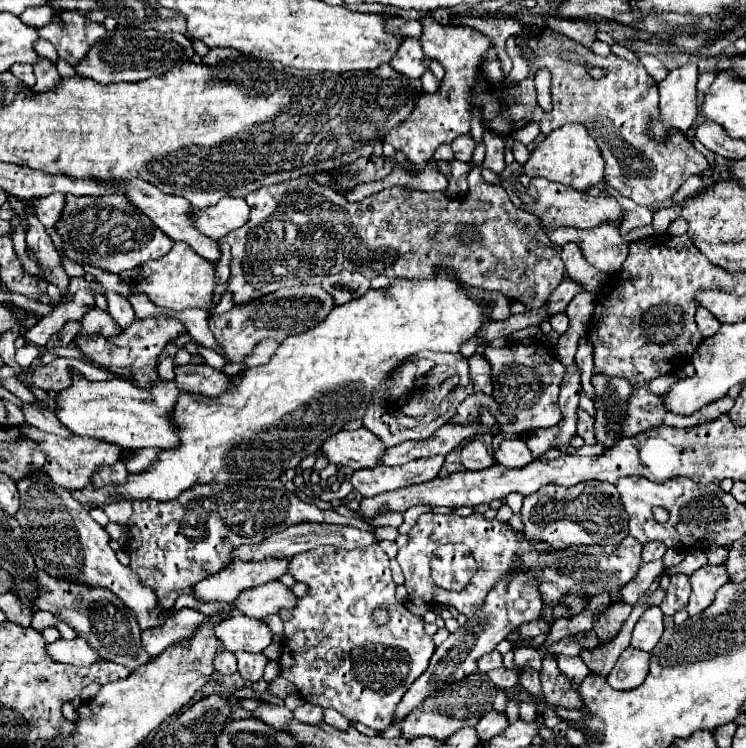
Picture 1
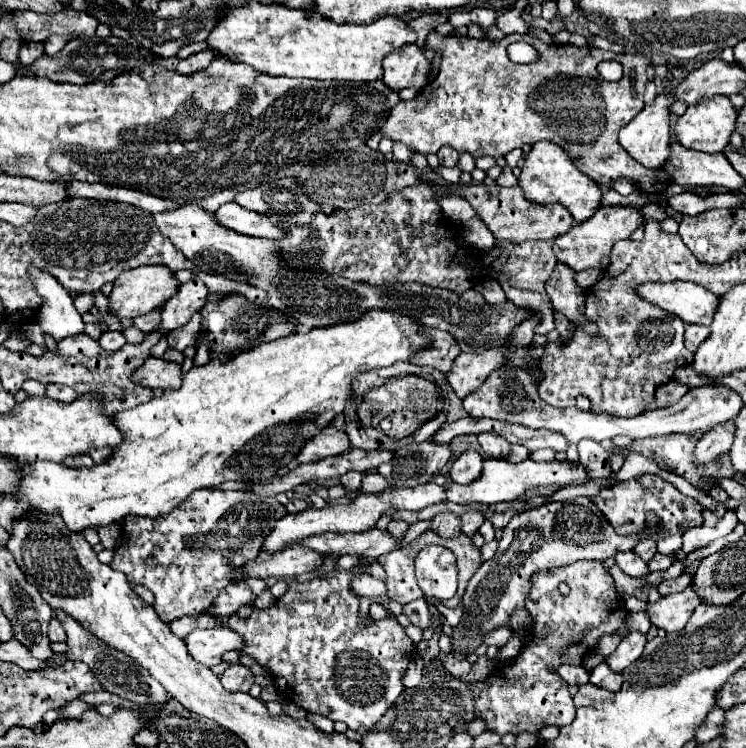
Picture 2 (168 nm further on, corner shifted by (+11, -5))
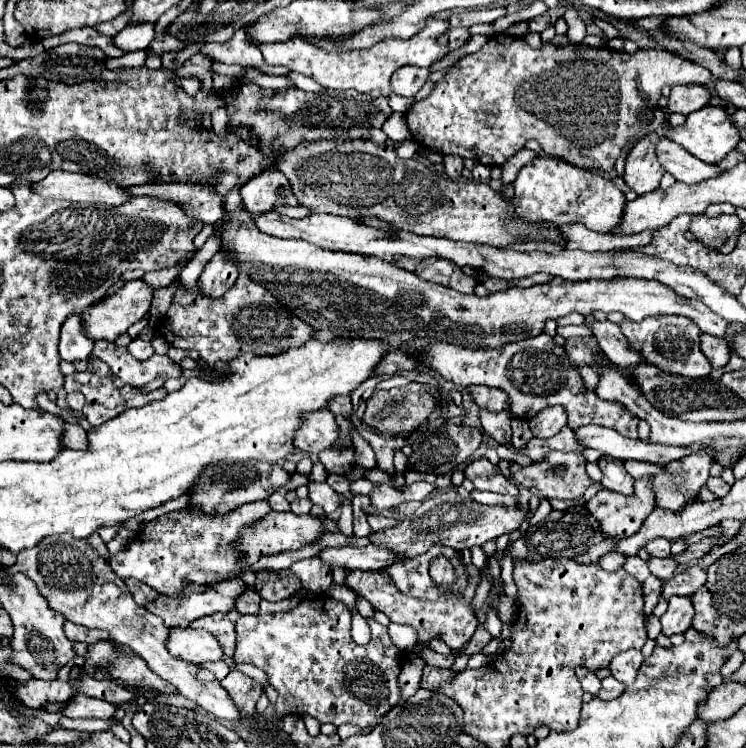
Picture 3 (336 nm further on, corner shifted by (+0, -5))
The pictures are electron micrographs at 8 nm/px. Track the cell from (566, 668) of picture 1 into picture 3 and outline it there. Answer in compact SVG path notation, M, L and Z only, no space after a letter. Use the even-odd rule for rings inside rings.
M580 666L580 668L576 668L576 676L578 676L578 680L580 680L580 684L582 684L582 690L584 690L584 692L596 694L596 692L600 690L600 680L596 678L596 674L594 674L592 670L588 670L588 668Z

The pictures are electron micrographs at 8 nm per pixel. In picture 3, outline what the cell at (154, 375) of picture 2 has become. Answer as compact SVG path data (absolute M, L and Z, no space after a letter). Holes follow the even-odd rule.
M94 342L92 358L106 362L112 374L130 386L144 386L156 378L166 380L180 376L180 366L168 356L154 354L148 360L136 360L126 348L116 346L114 342Z

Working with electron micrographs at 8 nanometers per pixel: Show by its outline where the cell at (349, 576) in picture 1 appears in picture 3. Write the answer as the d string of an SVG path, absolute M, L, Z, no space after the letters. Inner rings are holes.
M314 594L302 600L290 612L276 614L258 614L258 616L240 616L236 622L236 652L232 656L234 662L248 662L262 668L268 676L270 686L278 692L278 700L274 704L276 722L284 716L314 716L316 720L330 722L334 726L354 724L366 728L370 724L380 722L380 718L398 702L398 674L402 652L390 642L388 628L378 624L374 618L368 620L370 626L370 642L366 646L358 646L350 636L352 612L338 600L330 598L330 594Z

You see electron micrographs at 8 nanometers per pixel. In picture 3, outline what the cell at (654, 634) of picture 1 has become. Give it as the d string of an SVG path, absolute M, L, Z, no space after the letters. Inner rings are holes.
M626 650L612 660L610 672L618 682L632 684L636 680L636 674L638 674L638 668L642 662L644 662L644 658L642 658L640 650Z

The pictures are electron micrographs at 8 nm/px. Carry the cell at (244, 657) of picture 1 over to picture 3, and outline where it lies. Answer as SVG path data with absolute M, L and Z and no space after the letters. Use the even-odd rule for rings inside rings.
M232 670L220 682L220 686L228 692L228 696L234 700L234 706L240 710L240 714L244 714L244 718L250 718L254 714L254 706L262 696L262 686L258 682L238 670Z

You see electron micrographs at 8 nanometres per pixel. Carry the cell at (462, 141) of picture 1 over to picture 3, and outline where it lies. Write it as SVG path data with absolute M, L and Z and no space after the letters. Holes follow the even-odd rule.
M444 156L444 172L450 176L450 178L460 178L462 174L462 160L456 158L456 156Z

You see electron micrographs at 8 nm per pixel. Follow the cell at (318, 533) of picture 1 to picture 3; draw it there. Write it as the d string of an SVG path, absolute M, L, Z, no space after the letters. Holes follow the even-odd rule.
M444 490L438 492L430 498L424 500L424 504L410 516L406 518L400 526L388 528L384 532L372 532L370 540L372 544L392 548L404 556L420 556L428 552L434 544L440 546L450 546L454 550L468 550L472 546L482 546L488 540L494 540L502 534L514 532L516 528L522 526L534 512L530 506L522 506L520 502L516 506L486 506L478 504L472 498L462 498L456 490Z

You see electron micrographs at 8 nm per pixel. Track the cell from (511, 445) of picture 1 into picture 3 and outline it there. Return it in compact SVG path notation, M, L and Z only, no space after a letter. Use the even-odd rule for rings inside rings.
M480 410L480 422L488 436L492 436L498 444L508 444L512 430L510 430L510 412L492 412L492 410Z

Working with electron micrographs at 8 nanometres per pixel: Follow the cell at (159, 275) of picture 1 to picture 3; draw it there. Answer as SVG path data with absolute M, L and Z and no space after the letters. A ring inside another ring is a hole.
M132 280L126 282L120 290L116 290L112 296L88 306L88 310L84 310L82 318L82 332L92 338L92 340L110 340L114 342L118 336L122 336L134 322L138 322L150 308L152 304L152 288L146 286L142 280Z

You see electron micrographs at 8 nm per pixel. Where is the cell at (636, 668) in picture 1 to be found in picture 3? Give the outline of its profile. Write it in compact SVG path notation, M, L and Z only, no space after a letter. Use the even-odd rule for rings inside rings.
M608 676L602 680L602 688L598 692L598 698L600 700L614 700L620 696L620 692L624 692L624 684L622 682L616 682L616 678Z

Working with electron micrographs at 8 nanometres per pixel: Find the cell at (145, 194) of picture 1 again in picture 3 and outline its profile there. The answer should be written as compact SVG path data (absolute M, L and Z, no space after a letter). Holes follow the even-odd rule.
M232 188L226 194L226 206L224 212L230 216L228 224L222 228L222 246L228 246L232 252L232 258L236 258L236 264L244 274L250 278L256 278L274 298L278 298L284 306L292 310L298 318L312 324L314 330L330 330L336 332L340 338L372 338L372 340L384 340L386 344L398 348L404 342L416 340L416 338L430 338L440 342L452 342L458 346L472 346L472 348L492 348L502 346L504 342L516 342L530 336L538 336L544 332L546 320L556 320L560 316L566 316L570 312L578 312L582 316L590 316L592 312L600 310L604 314L610 312L622 312L626 318L640 322L646 316L658 316L658 314L682 314L692 318L704 334L712 336L726 336L726 330L730 322L708 310L702 302L678 296L670 286L664 286L656 280L640 280L640 278L614 278L614 280L562 280L552 278L550 282L536 284L532 288L510 288L504 292L488 294L486 298L478 298L474 294L460 294L452 288L444 288L440 284L432 284L426 280L420 280L416 274L406 272L394 264L380 262L380 258L364 258L360 254L348 254L338 250L326 250L320 246L314 246L304 240L296 238L276 238L270 234L264 234L256 228L256 224L250 218L250 212L244 208L238 188Z

